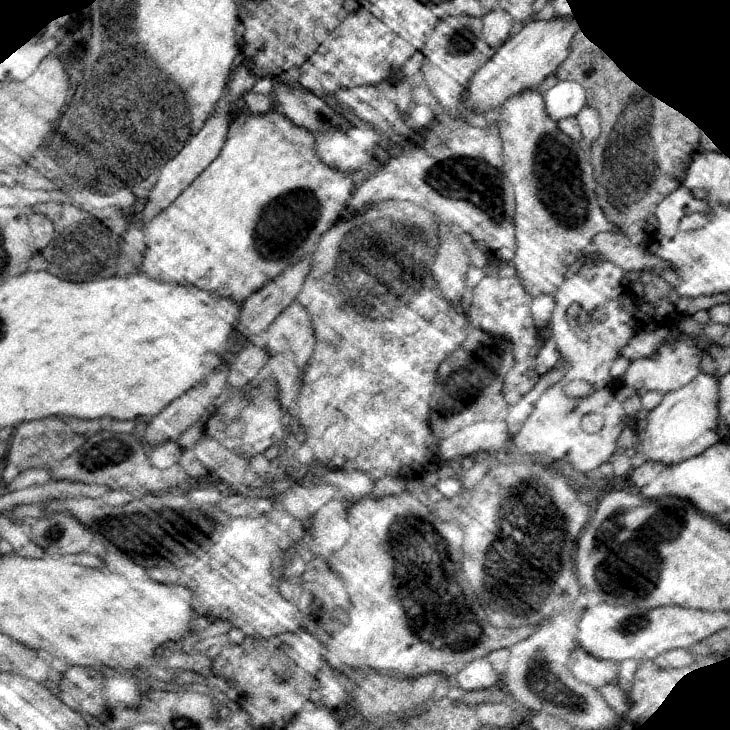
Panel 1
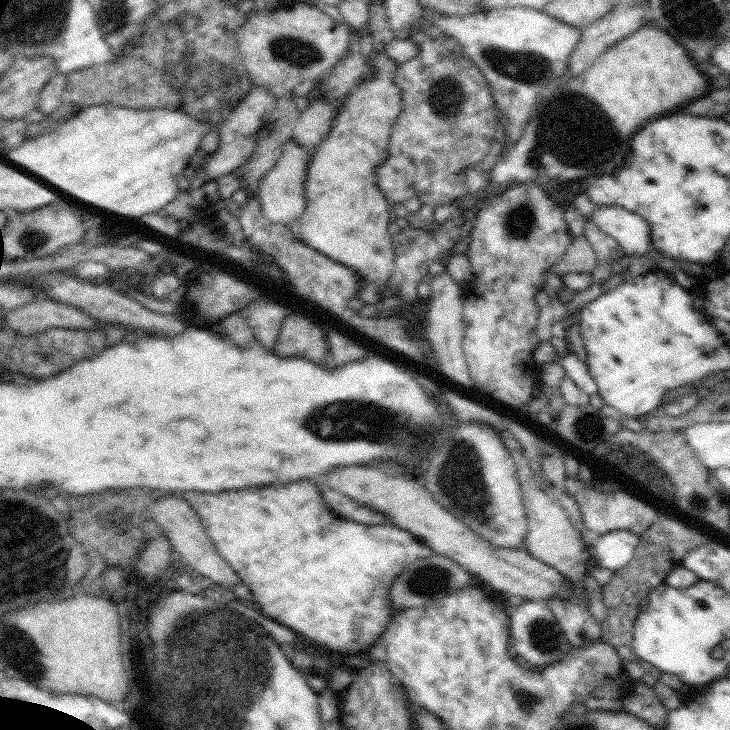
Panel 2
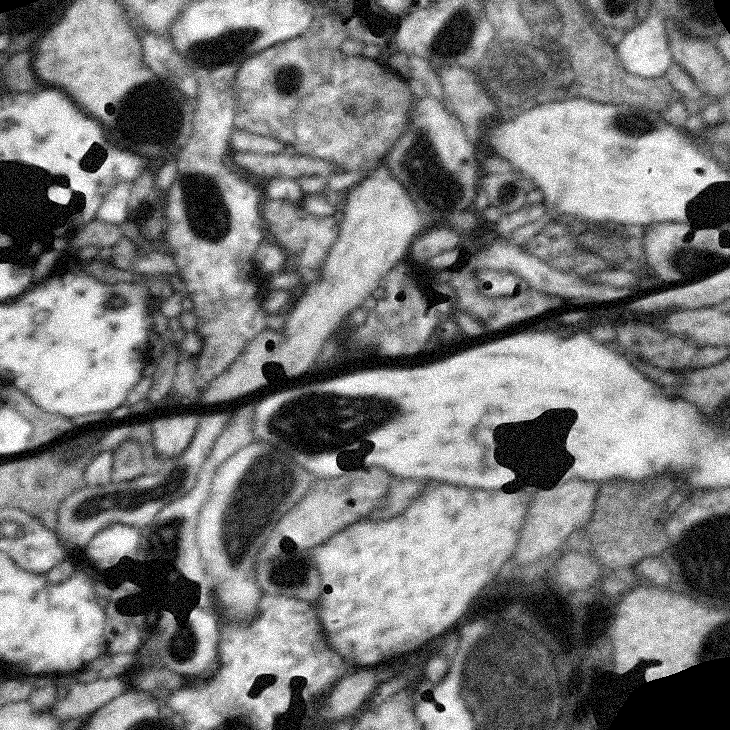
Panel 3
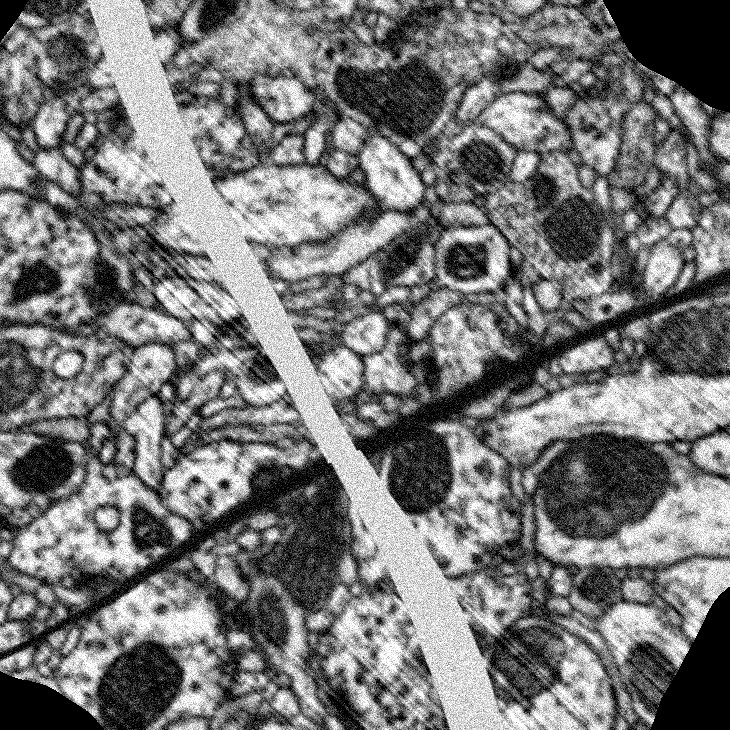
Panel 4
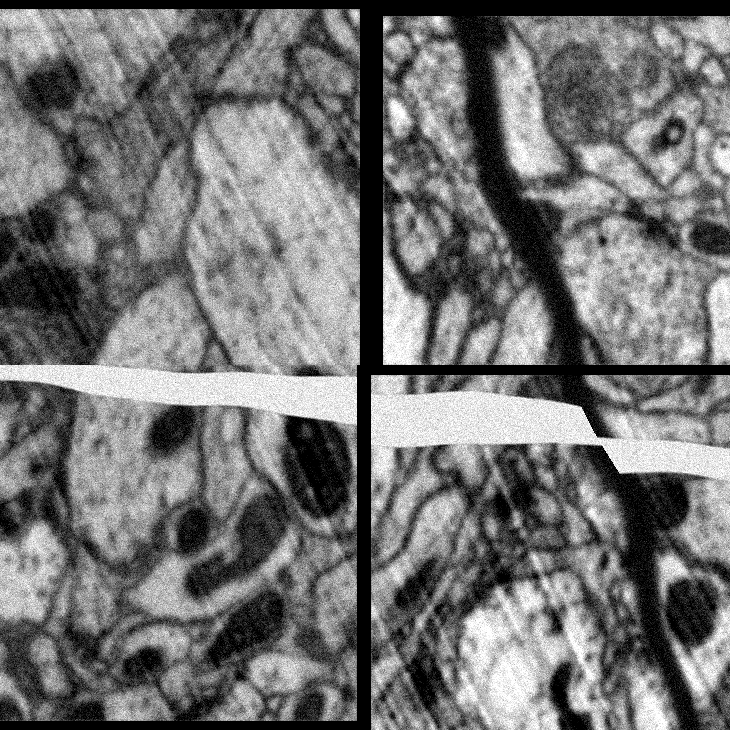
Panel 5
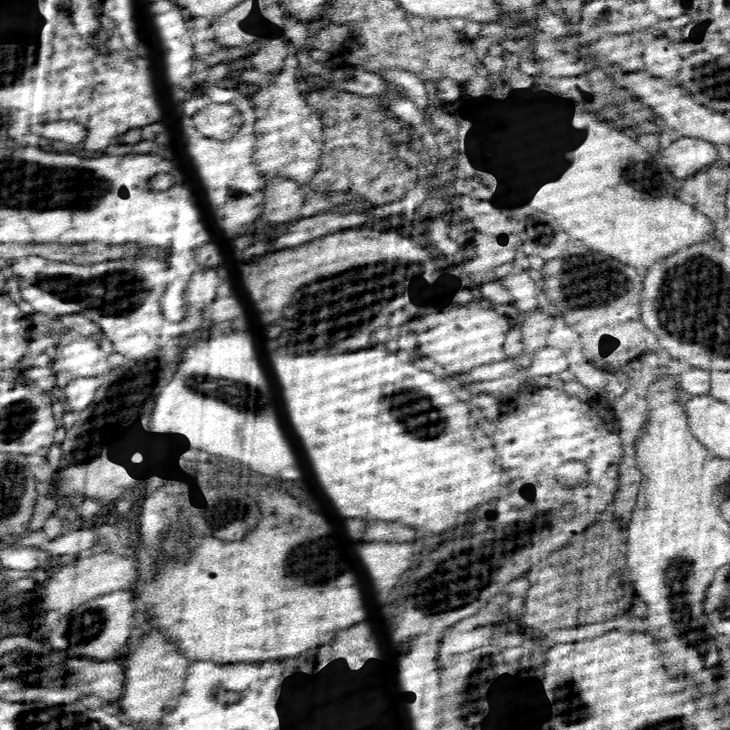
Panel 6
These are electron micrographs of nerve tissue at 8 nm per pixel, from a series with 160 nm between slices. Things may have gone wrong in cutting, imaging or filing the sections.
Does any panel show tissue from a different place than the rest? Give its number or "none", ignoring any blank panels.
4

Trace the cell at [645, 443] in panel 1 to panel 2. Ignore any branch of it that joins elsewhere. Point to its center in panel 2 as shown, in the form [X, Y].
[632, 234]

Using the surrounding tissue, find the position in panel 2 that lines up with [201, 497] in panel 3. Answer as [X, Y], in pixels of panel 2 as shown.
[531, 496]

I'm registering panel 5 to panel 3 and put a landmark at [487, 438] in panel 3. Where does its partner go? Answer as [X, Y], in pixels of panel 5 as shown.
[245, 276]

